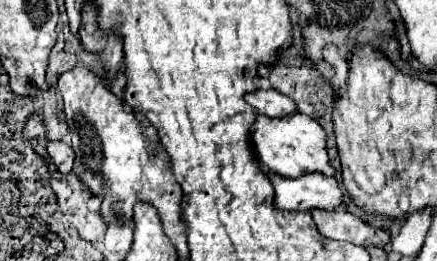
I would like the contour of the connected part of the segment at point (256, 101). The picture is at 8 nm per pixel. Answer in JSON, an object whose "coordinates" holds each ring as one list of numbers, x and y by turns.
{"coordinates":[[259,88,251,94,245,94,245,102,257,110,259,114,265,114,265,116,287,116,287,114,293,114,295,112,295,102,289,98,289,96,283,96,281,92,273,90,273,88]]}

